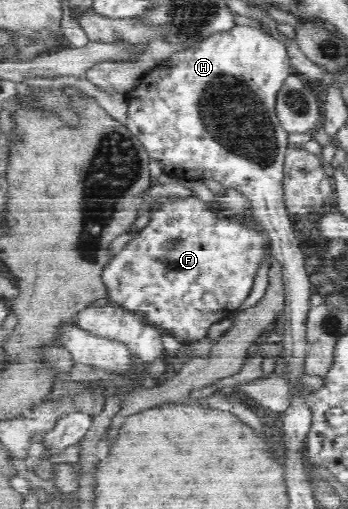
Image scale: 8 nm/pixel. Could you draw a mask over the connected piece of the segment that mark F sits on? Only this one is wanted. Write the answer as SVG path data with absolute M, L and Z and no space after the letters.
M226 188L223 195L218 195L215 197L217 201L218 211L213 211L209 209L204 201L194 198L172 198L162 201L162 207L157 211L153 211L152 217L148 224L142 228L136 237L130 239L128 243L120 250L116 257L113 257L106 268L103 269L103 281L107 286L107 299L113 305L122 306L124 309L128 309L131 312L137 312L148 323L157 326L162 331L169 332L180 342L195 342L196 340L201 340L207 337L207 331L212 323L216 323L221 319L226 319L231 317L235 312L238 311L240 305L244 303L246 297L251 292L252 284L254 279L256 279L256 273L262 265L262 261L266 259L265 255L271 253L270 236L264 231L258 231L255 228L248 227L241 220L241 216L246 216L246 218L253 218L253 214L249 212L247 201L245 201L244 196L236 189Z

